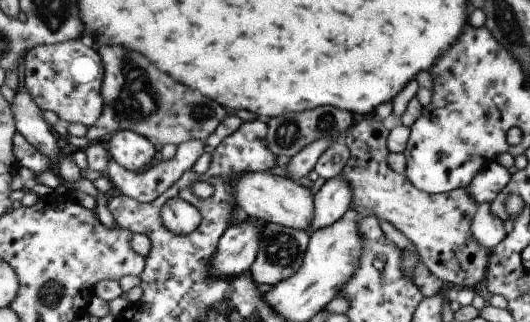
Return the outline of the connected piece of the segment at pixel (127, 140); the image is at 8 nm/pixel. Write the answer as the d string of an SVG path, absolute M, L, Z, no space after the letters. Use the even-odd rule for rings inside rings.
M125 129L117 131L104 141L109 158L124 169L137 172L152 164L158 148L143 135Z

